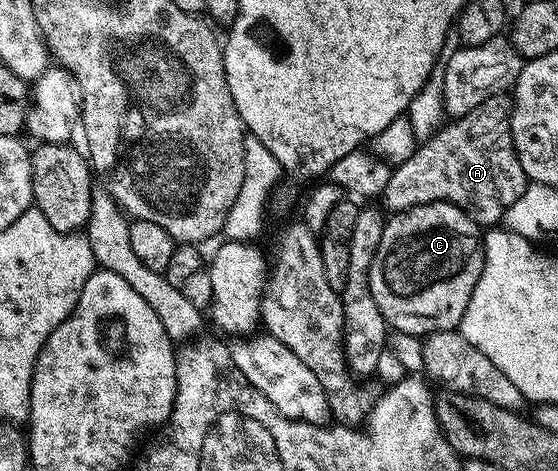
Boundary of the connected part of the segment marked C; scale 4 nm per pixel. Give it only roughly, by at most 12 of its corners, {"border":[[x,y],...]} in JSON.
{"border":[[449,202],[386,217],[369,290],[388,329],[458,329],[481,228]]}

